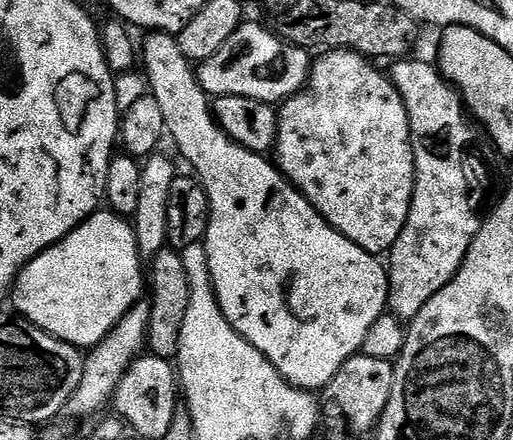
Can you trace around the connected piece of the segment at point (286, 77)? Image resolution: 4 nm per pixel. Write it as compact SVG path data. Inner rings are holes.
M247 20L237 28L237 32L233 32L233 36L229 36L229 40L225 40L225 44L221 44L217 52L213 52L213 56L209 56L207 62L198 67L197 73L201 88L212 99L245 96L262 102L282 104L306 87L311 76L312 65L313 58L308 51L301 49L300 46L291 46L284 42L274 29L267 27L266 30L265 27Z

